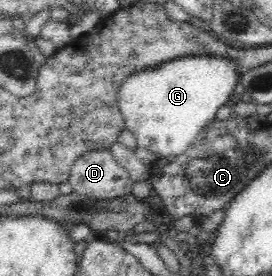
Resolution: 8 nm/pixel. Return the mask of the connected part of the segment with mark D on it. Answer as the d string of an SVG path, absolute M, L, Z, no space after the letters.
M97 149L87 151L77 157L70 169L67 179L71 183L75 193L83 195L91 194L97 199L113 199L129 193L133 187L134 180L129 172L113 157L110 149Z

